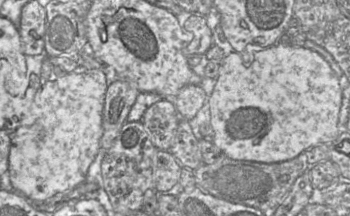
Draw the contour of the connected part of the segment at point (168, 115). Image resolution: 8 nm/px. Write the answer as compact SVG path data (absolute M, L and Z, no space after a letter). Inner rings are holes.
M161 99L146 109L140 121L153 145L159 151L169 151L180 119L173 99Z

